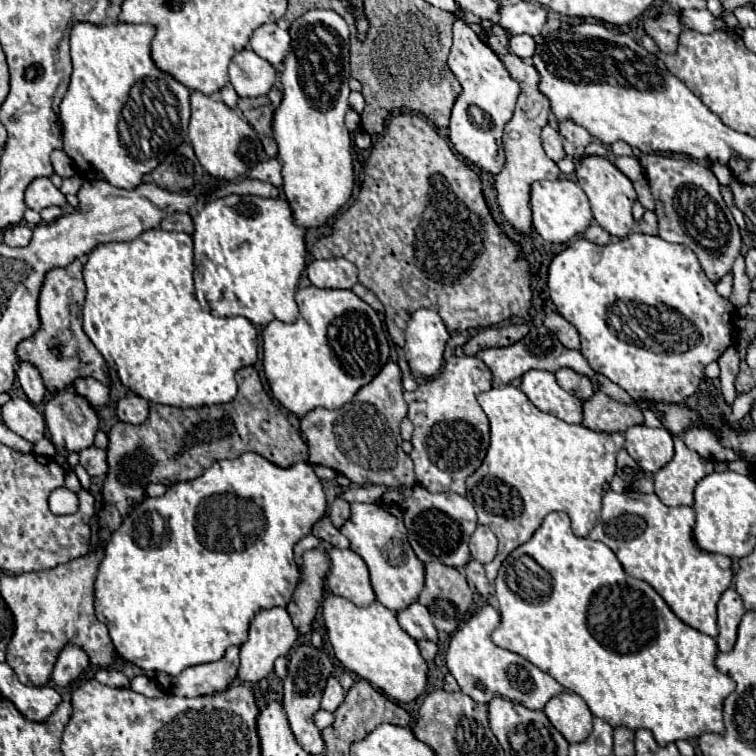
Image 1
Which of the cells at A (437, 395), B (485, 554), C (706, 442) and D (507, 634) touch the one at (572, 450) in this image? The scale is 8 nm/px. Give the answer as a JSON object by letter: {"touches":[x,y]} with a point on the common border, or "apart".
{"A":{"touches":[489,437]},"B":{"touches":[497,540]},"C":"apart","D":{"touches":[535,531]}}

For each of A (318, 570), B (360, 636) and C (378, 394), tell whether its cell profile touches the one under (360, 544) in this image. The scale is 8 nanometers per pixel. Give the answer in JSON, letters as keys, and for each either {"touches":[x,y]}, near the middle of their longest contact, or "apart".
{"A":"apart","B":{"touches":[385,605]},"C":{"touches":[389,505]}}

